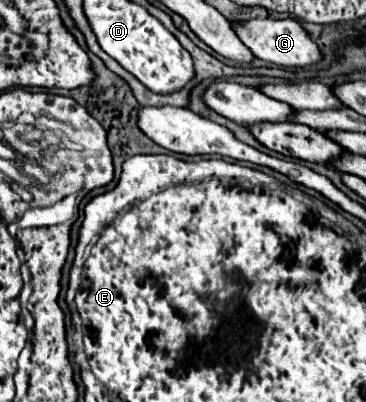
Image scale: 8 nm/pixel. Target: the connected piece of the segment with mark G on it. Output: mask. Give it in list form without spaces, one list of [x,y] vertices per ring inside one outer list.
[[[256,18],[246,22],[232,24],[236,34],[240,34],[240,40],[252,50],[252,54],[264,62],[282,66],[282,68],[304,68],[310,64],[318,64],[322,60],[322,52],[316,44],[316,40],[304,30],[304,26],[298,20],[286,18],[286,20],[272,20],[272,18]]]

